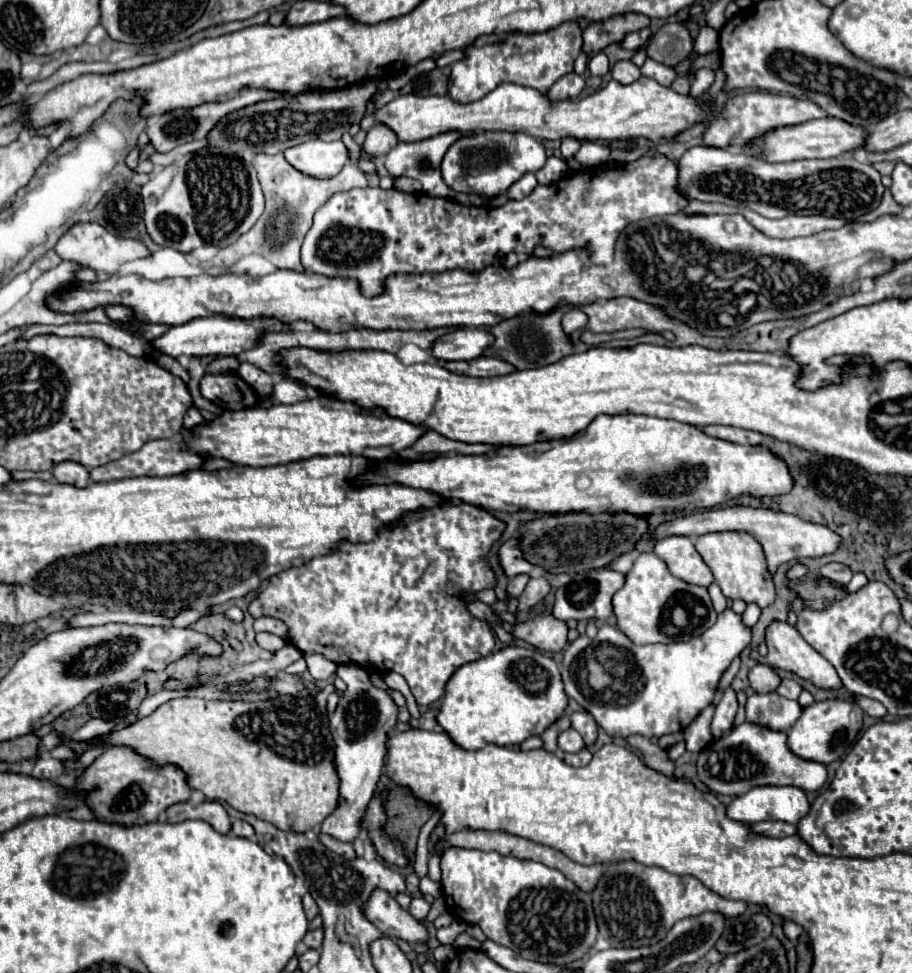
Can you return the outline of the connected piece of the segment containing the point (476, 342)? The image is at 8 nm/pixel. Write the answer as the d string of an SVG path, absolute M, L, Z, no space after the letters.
M463 327L443 335L439 341L435 341L431 351L439 361L469 361L481 357L493 341L495 337L489 329Z

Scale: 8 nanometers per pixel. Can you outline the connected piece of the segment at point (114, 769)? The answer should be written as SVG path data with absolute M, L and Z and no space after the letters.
M125 745L109 747L103 755L99 755L77 781L77 789L89 791L85 801L97 819L121 825L145 825L157 821L159 813L175 803L189 801L191 797L191 787L181 767L159 765Z

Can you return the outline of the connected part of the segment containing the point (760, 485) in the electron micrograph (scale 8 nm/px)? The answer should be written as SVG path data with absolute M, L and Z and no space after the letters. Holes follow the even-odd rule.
M599 415L585 431L577 433L571 439L543 441L523 447L501 447L485 455L445 455L433 461L385 461L383 475L369 471L363 477L365 483L401 483L415 489L435 491L447 499L459 499L463 503L487 509L487 511L535 511L535 513L565 513L565 511L623 511L653 515L653 513L677 513L677 511L695 511L711 509L739 495L751 497L777 497L793 489L793 477L785 459L777 457L763 445L737 445L723 439L705 435L699 427L679 423L673 419L659 419L649 415ZM679 469L703 469L705 479L691 489L691 493L657 493L649 489L649 481L657 477L667 477Z

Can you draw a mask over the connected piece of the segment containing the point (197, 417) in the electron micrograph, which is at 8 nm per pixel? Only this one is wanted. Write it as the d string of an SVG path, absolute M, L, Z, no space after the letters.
M191 407L191 409L185 413L185 421L183 421L183 425L185 425L187 429L195 429L197 425L203 425L203 423L205 423L205 419L203 419L203 415L199 413L199 409Z

